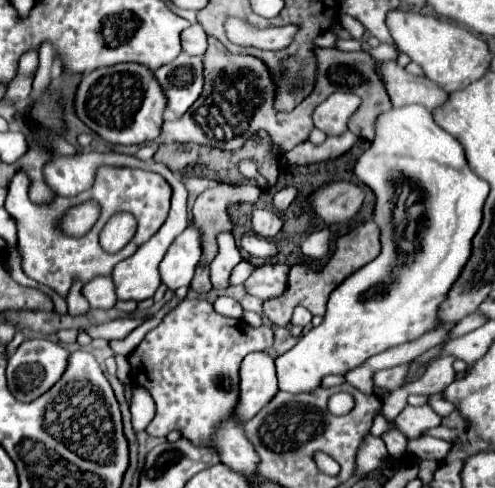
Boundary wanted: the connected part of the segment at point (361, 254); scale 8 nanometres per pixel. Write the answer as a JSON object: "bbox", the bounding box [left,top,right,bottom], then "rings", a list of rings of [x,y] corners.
{"bbox":[264,222,380,326],"rings":[[[364,222],[358,228],[350,230],[348,234],[340,236],[336,240],[336,250],[332,254],[332,258],[328,260],[328,264],[322,270],[310,270],[310,268],[290,268],[288,272],[288,290],[280,296],[280,298],[270,298],[268,302],[264,302],[264,314],[270,318],[270,322],[274,326],[288,326],[290,324],[290,316],[292,310],[296,306],[304,306],[306,310],[310,310],[314,316],[322,316],[326,310],[326,300],[328,294],[344,280],[348,278],[352,272],[356,272],[358,268],[362,268],[364,264],[368,264],[370,260],[374,260],[380,254],[380,230],[374,222]]]}

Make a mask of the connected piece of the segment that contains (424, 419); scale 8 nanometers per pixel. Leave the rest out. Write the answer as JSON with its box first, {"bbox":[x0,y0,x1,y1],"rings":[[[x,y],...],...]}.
{"bbox":[396,408,442,440],"rings":[[[404,408],[396,418],[396,426],[404,432],[408,440],[424,436],[426,430],[442,424],[442,416],[438,416],[432,408]]]}

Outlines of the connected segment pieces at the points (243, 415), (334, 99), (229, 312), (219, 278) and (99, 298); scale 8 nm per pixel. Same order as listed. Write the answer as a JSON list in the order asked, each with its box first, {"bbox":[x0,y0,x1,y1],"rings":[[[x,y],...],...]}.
[{"bbox":[236,352,278,424],"rings":[[[252,352],[240,366],[240,394],[236,402],[236,422],[244,424],[270,402],[278,392],[274,360],[264,352]]]},{"bbox":[312,92,360,136],"rings":[[[334,92],[328,100],[316,106],[312,112],[314,126],[326,136],[338,136],[348,130],[348,118],[360,106],[360,98],[350,92]]]},{"bbox":[214,296,244,320],"rings":[[[218,296],[216,302],[214,302],[214,310],[218,314],[224,314],[228,318],[236,318],[236,320],[244,320],[244,310],[242,306],[234,300],[234,298],[228,298],[228,296]]]},{"bbox":[210,232,242,288],"rings":[[[220,232],[216,240],[218,240],[218,254],[210,266],[210,270],[214,274],[212,286],[214,288],[226,288],[228,276],[230,276],[232,268],[242,260],[242,256],[240,256],[240,250],[234,242],[232,232]]]},{"bbox":[82,276,116,310],"rings":[[[100,276],[90,280],[82,288],[82,294],[88,298],[90,308],[96,308],[96,310],[110,310],[116,304],[116,292],[110,276]]]}]

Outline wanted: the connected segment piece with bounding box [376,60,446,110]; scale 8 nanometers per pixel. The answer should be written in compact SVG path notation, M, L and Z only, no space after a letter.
M394 60L376 62L376 72L380 74L380 80L384 82L384 88L388 90L388 96L394 106L422 104L428 106L428 110L434 110L446 100L446 92L440 86L436 86L424 76L408 74Z

